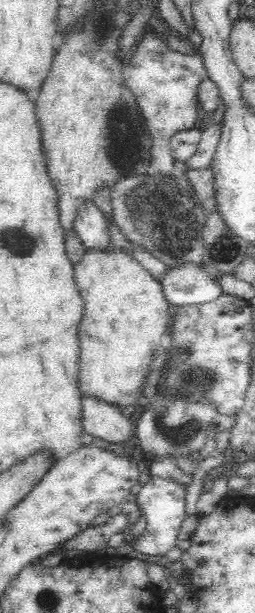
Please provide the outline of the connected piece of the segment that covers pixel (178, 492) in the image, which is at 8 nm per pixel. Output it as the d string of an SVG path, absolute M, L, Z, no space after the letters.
M157 476L151 477L150 480L141 488L137 494L137 503L145 511L146 528L141 536L133 538L131 541L132 548L138 554L147 554L149 556L164 556L171 548L175 546L177 534L181 523L186 515L185 495L187 485L179 484L175 480L167 480Z

